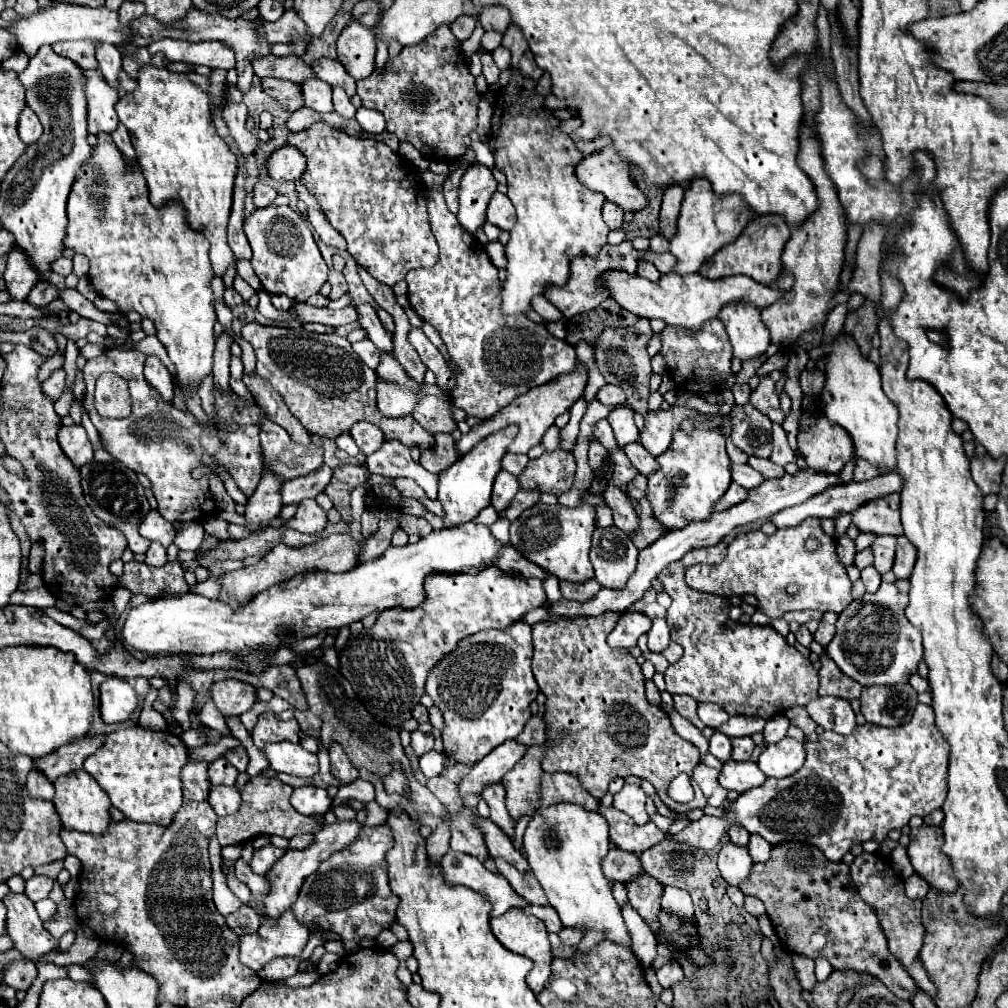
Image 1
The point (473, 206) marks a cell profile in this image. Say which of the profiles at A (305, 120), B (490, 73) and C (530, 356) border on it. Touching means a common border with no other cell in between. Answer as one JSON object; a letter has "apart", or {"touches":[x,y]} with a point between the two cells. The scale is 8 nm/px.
{"A":"apart","B":"apart","C":{"touches":[462,226]}}

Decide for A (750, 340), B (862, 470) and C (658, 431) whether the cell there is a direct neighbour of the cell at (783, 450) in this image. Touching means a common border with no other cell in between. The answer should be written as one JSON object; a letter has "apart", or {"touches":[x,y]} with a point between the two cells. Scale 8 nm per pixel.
{"A":"apart","B":"apart","C":"apart"}

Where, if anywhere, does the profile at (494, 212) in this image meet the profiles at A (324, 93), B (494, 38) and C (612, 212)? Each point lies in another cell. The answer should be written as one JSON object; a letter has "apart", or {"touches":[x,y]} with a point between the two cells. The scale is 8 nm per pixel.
{"A":"apart","B":"apart","C":"apart"}

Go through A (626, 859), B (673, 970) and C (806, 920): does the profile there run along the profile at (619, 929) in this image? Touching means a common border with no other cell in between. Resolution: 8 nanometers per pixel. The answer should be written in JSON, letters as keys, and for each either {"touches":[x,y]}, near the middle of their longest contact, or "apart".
{"A":{"touches":[602,868]},"B":"apart","C":"apart"}

